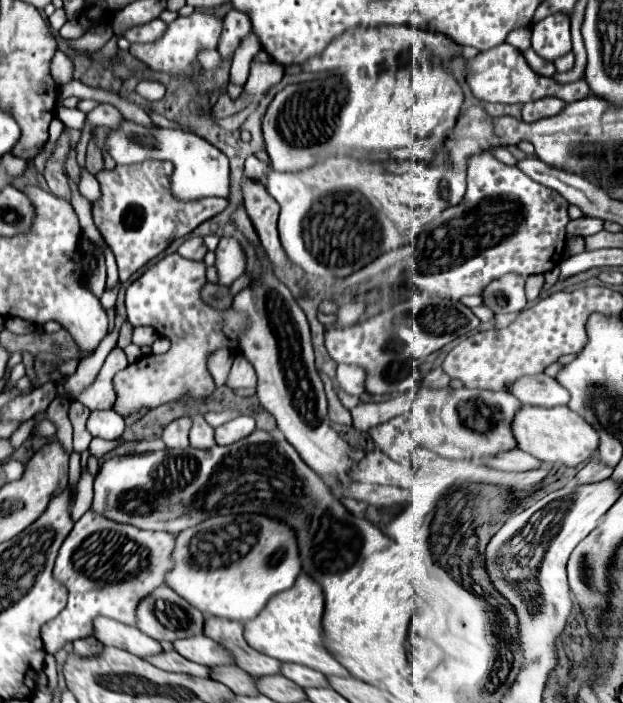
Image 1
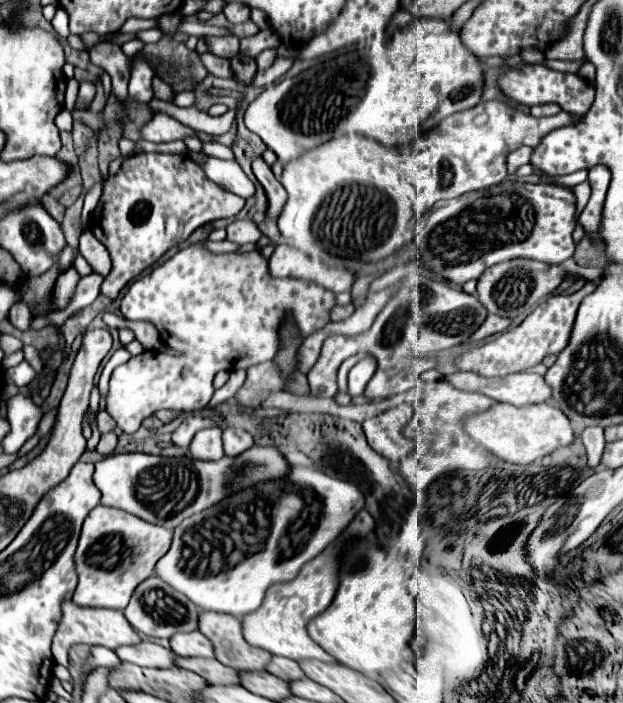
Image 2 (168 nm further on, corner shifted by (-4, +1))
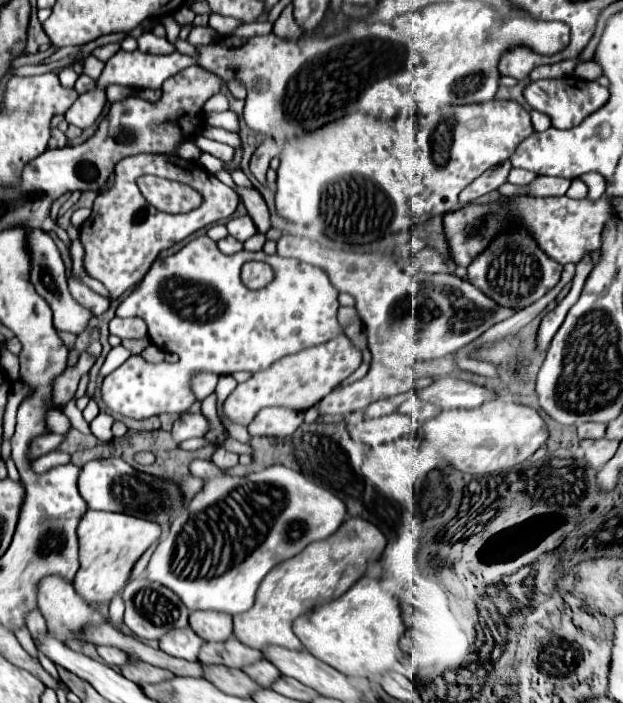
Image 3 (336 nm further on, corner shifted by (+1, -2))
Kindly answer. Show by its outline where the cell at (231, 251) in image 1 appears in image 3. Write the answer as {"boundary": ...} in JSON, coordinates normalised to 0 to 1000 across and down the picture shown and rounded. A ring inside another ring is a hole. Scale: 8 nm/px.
{"boundary":[[[385,307],[385,310],[372,310],[363,316],[363,324],[366,324],[366,333],[376,336],[379,341],[385,344],[395,344],[398,339],[404,339],[414,327],[411,327],[411,319],[404,316],[401,307]]]}

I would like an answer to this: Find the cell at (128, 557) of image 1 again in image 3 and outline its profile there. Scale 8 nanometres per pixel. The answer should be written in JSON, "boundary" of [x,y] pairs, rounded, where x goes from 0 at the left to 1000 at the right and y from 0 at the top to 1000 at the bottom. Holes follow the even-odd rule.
{"boundary":[[[141,725],[125,745],[128,771],[128,811],[119,822],[119,839],[141,859],[177,859],[186,845],[202,834],[209,814],[222,794],[260,765],[260,751],[228,737],[189,728]]]}

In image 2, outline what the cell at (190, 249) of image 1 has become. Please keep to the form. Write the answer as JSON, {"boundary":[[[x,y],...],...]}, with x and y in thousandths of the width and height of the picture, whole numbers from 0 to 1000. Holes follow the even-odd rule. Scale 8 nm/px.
{"boundary":[[[329,343],[329,351],[339,357],[339,360],[374,360],[374,357],[380,357],[384,351],[380,349],[374,349],[371,343],[348,343],[348,346],[342,346],[342,343]]]}

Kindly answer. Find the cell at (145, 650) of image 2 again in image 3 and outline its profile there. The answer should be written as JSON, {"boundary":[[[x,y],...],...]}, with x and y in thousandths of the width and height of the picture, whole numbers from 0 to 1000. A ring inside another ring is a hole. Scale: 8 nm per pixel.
{"boundary":[[[157,919],[157,930],[167,936],[170,945],[177,947],[196,947],[199,945],[199,925],[183,922],[183,919]]]}

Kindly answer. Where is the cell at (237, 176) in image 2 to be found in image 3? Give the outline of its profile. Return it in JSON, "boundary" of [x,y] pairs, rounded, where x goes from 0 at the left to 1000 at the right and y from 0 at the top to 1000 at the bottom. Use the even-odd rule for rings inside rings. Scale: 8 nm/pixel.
{"boundary":[[[379,265],[376,267],[379,276],[388,282],[392,293],[398,296],[398,304],[401,310],[408,313],[414,330],[427,330],[433,324],[433,304],[430,304],[430,296],[427,296],[427,287],[424,282],[417,279],[417,273],[411,267],[398,267],[398,265]]]}

